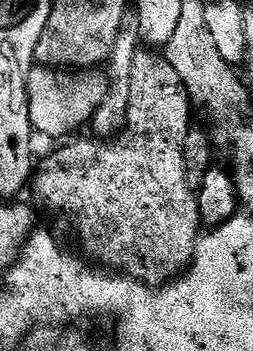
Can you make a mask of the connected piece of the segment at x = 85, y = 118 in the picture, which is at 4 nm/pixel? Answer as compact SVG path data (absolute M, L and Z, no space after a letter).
M35 66L28 78L28 100L33 130L48 137L67 138L78 127L89 124L106 97L108 76L100 69L57 69Z

